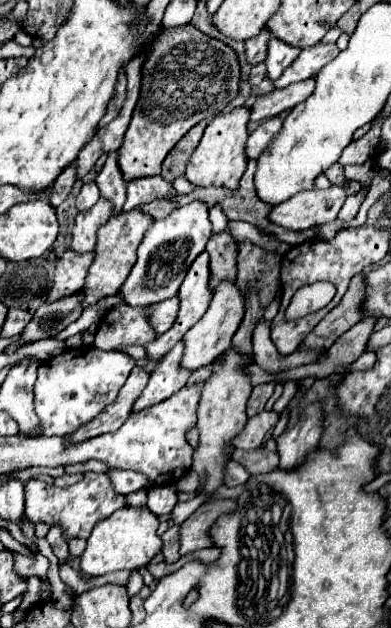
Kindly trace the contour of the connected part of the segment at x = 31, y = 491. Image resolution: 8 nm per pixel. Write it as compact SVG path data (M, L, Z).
M85 473L85 477L67 489L59 489L55 485L47 485L45 481L39 479L29 479L25 483L25 515L37 523L37 521L45 521L45 523L55 523L63 527L63 537L65 541L73 539L73 537L89 537L91 529L111 517L117 509L125 507L125 499L123 495L115 493L113 485L109 483L105 473Z

